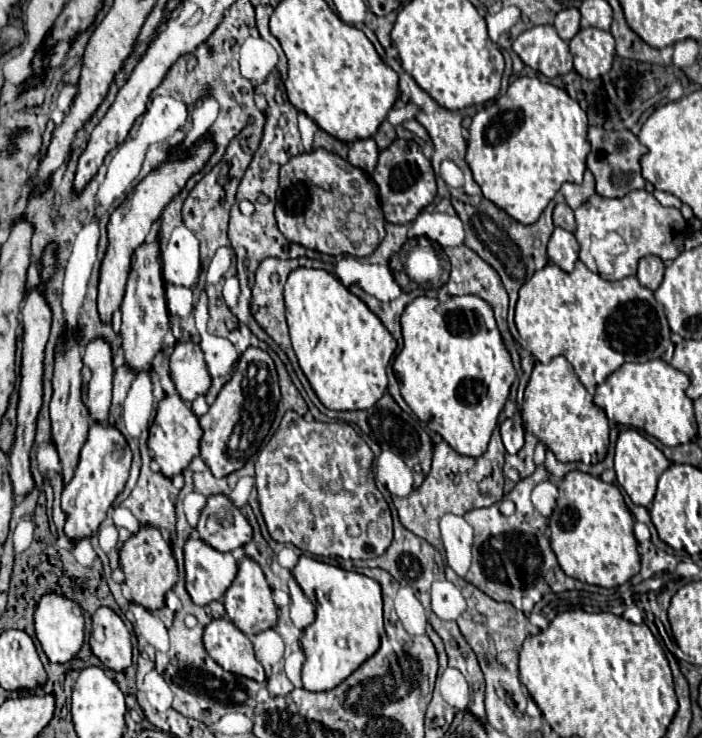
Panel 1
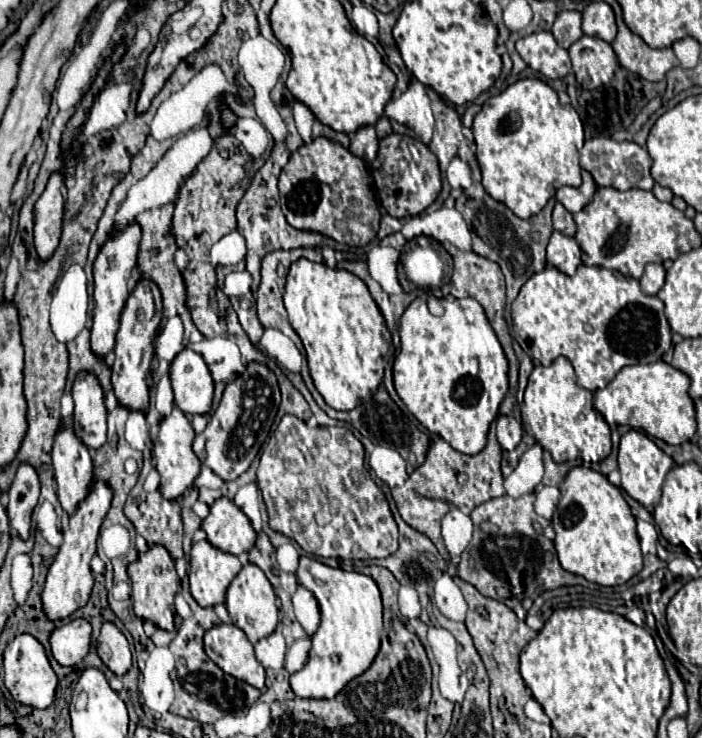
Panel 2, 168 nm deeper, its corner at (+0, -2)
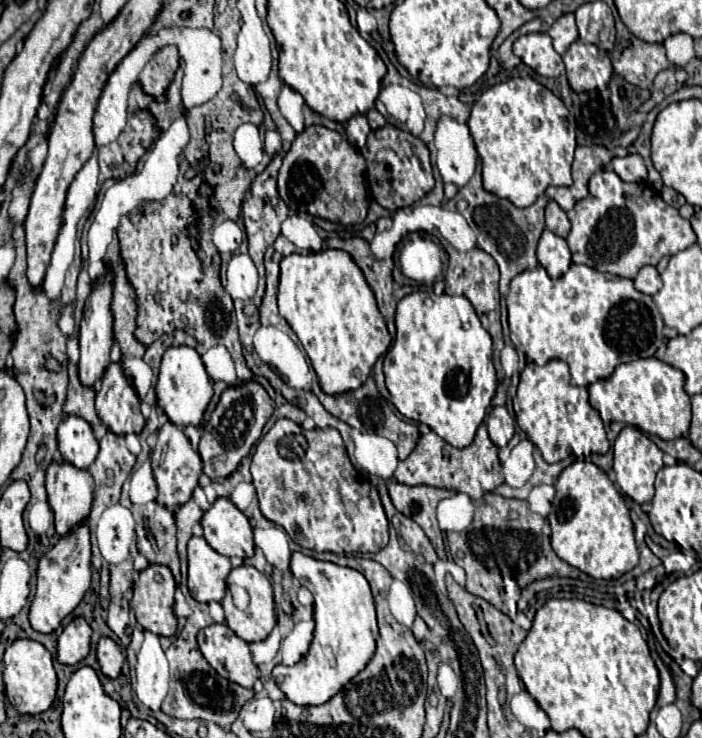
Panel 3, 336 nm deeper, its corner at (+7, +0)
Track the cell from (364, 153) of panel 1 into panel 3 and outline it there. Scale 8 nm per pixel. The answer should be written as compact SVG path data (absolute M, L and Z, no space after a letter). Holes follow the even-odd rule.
M354 115L354 117L346 123L346 137L348 137L348 141L350 141L354 147L358 147L358 149L362 149L362 147L366 145L368 133L370 133L370 125L368 125L366 115Z

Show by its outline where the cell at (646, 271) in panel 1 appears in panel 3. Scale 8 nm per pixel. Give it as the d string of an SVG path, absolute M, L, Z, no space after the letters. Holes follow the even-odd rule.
M644 265L638 273L638 277L634 279L634 285L640 293L646 293L646 295L656 295L660 289L662 289L662 281L660 281L660 275L656 271L656 267L652 265Z

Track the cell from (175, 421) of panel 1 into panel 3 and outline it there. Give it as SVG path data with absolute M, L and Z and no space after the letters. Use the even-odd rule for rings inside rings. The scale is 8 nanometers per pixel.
M170 421L158 431L158 441L156 441L156 447L152 453L152 471L154 471L154 479L158 483L156 501L172 511L178 509L180 505L184 505L192 497L192 491L198 485L198 477L202 475L202 459L200 459L198 451L192 449L184 431Z

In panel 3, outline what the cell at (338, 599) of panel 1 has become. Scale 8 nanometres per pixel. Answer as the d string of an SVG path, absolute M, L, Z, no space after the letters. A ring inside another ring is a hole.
M292 553L290 571L300 585L310 589L314 595L316 631L304 663L296 663L292 667L276 665L272 677L292 703L304 707L322 705L332 699L352 677L356 677L376 651L379 630L374 598L366 577L350 567L318 561L304 553ZM328 649L332 651L336 663L328 663Z

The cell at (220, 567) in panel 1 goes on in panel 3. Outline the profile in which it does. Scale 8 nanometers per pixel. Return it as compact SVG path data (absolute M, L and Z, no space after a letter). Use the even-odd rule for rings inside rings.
M204 537L188 541L188 589L196 601L222 601L230 569L230 559L216 553Z

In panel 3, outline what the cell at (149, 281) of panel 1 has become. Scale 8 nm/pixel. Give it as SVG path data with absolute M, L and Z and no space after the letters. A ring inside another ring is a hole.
M112 363L102 379L100 391L96 393L96 413L106 429L116 435L138 435L144 427L140 399L124 377L120 363Z

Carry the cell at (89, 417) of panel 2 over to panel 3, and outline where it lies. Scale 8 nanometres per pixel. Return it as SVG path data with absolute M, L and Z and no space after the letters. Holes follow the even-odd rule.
M68 415L56 433L58 449L66 463L74 465L76 469L88 469L98 453L98 441L92 433L92 427L82 419Z

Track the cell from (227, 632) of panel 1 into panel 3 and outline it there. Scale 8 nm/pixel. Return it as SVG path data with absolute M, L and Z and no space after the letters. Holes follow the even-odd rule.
M210 625L198 633L198 645L212 669L246 689L258 679L258 667L252 661L248 643L240 639L228 625Z

